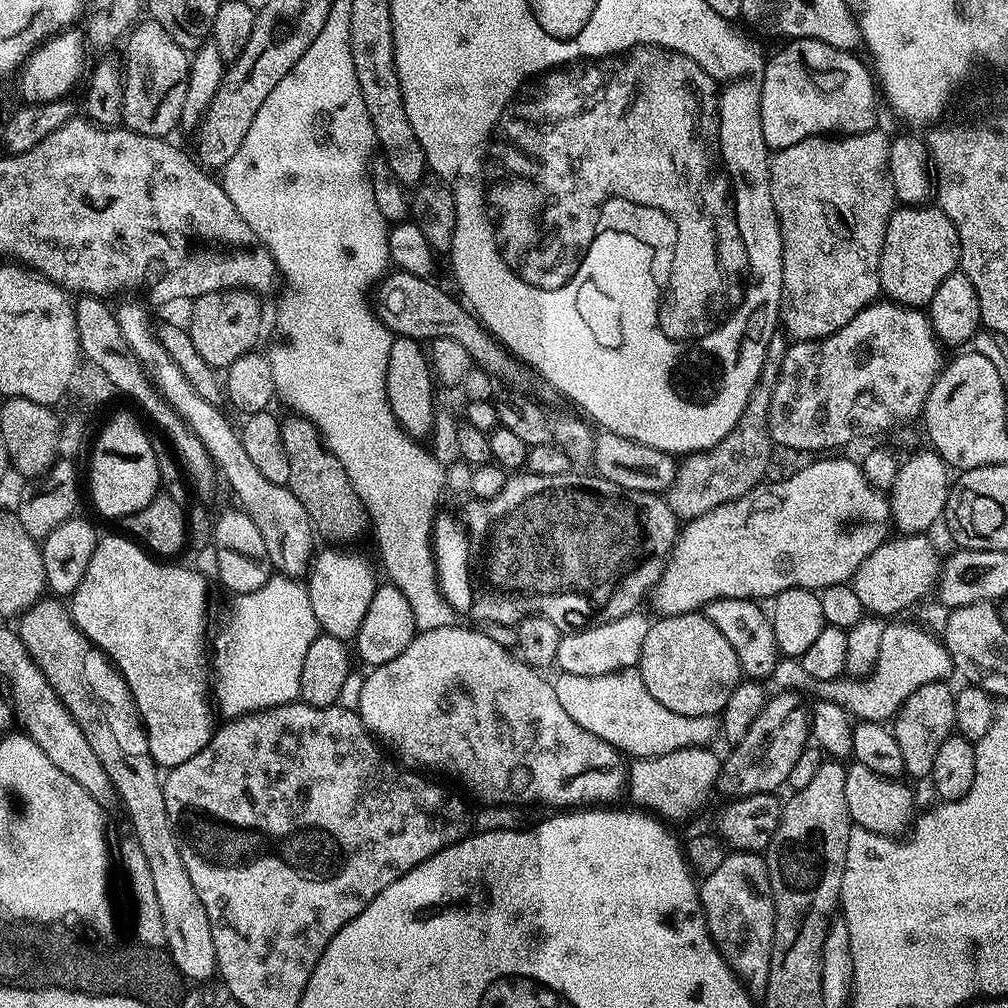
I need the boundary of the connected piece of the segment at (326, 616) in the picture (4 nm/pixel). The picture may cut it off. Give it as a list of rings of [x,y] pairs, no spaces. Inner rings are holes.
[[[328,548],[325,552],[320,550],[315,553],[306,576],[306,587],[321,633],[345,642],[351,641],[358,634],[362,618],[366,618],[366,610],[370,610],[370,598],[374,598],[378,587],[374,564],[373,568],[366,557],[359,556],[356,552]]]

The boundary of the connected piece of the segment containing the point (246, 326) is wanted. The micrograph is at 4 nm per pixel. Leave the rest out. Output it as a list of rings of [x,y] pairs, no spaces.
[[[229,290],[202,294],[191,301],[192,313],[188,316],[186,327],[190,342],[211,368],[227,370],[242,354],[257,347],[256,339],[260,336],[260,300],[255,292],[247,290]]]

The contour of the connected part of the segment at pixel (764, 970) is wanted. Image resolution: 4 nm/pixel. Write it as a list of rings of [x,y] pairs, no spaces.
[[[743,850],[729,851],[722,866],[718,866],[714,874],[703,877],[699,889],[708,932],[716,941],[724,961],[743,980],[745,988],[753,997],[763,997],[770,974],[776,921],[770,874],[763,855]]]

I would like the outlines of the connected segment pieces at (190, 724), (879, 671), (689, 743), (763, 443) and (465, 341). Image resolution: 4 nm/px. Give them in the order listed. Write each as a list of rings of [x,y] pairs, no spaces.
[[[124,534],[119,535],[101,535],[97,539],[90,566],[86,566],[82,582],[70,597],[72,621],[76,629],[88,639],[89,645],[96,647],[97,644],[120,671],[132,695],[131,703],[138,716],[144,719],[142,727],[148,733],[150,755],[156,765],[164,770],[176,768],[186,762],[186,758],[194,758],[194,754],[198,754],[198,750],[210,742],[214,731],[210,672],[206,667],[206,640],[204,644],[209,581],[195,567],[179,568],[176,562],[161,562],[135,540]]]
[[[885,623],[882,630],[882,643],[878,649],[878,662],[873,666],[870,675],[863,681],[864,688],[840,687],[834,680],[815,681],[815,695],[822,700],[833,700],[845,712],[851,714],[857,721],[869,720],[883,724],[891,721],[896,713],[918,690],[918,686],[926,686],[935,680],[944,682],[953,675],[952,659],[943,643],[936,640],[924,628],[916,624]]]
[[[639,667],[624,668],[621,672],[611,672],[605,676],[579,676],[560,672],[557,677],[557,680],[554,680],[554,687],[558,694],[558,703],[573,723],[598,739],[604,740],[621,753],[629,752],[629,757],[652,757],[669,754],[679,748],[704,746],[717,735],[716,716],[687,716],[674,714],[674,710],[666,710],[666,706],[662,706],[662,702],[655,700],[646,690],[640,677]]]
[[[762,365],[764,380],[758,378],[748,399],[742,418],[726,434],[718,446],[707,448],[705,452],[693,452],[679,461],[676,478],[666,493],[670,510],[681,521],[687,522],[722,506],[734,502],[756,488],[765,479],[772,464],[772,435],[770,434],[770,400],[774,398],[774,386],[778,382],[776,372],[768,372]]]
[[[399,270],[389,271],[374,288],[374,293],[376,292],[376,302],[374,298],[376,317],[397,337],[409,336],[410,339],[419,342],[431,342],[437,340],[437,338],[454,338],[458,342],[462,342],[462,346],[466,346],[466,350],[470,350],[472,359],[477,365],[487,365],[489,363],[487,360],[495,354],[496,348],[498,349],[497,341],[459,299],[454,300],[450,293],[443,292],[438,285],[431,284],[432,282],[431,279],[423,276],[406,274]]]

